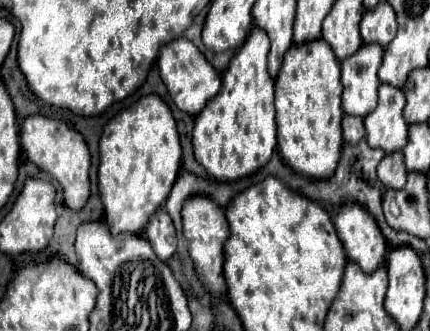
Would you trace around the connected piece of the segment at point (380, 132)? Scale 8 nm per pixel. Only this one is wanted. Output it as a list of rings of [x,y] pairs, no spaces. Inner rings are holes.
[[[382,85],[378,91],[378,107],[368,113],[364,117],[364,125],[366,125],[366,139],[372,147],[380,147],[386,153],[394,153],[394,151],[402,151],[408,143],[408,123],[402,117],[402,109],[404,109],[404,91],[392,85]]]

